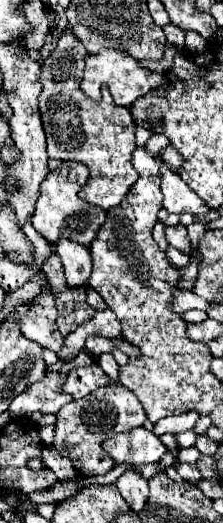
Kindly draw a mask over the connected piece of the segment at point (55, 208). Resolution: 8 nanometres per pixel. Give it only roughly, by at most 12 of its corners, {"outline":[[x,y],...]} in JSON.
{"outline":[[68,160],[40,184],[32,224],[50,244],[88,246],[106,212],[78,198]]}

